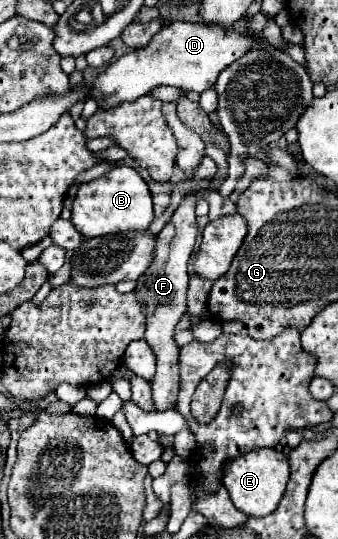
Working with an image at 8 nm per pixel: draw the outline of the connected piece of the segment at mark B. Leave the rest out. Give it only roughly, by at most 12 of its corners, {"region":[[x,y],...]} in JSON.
{"region":[[137,170],[81,184],[71,222],[85,238],[141,232],[153,220]]}

